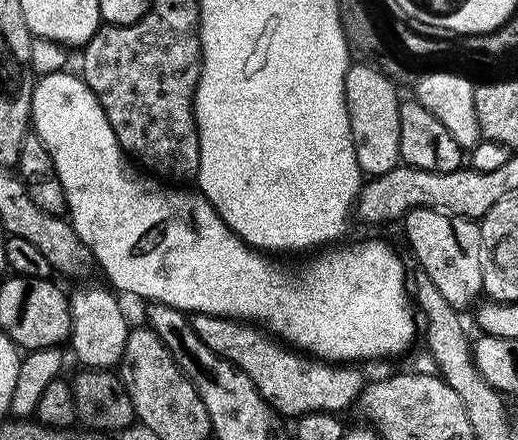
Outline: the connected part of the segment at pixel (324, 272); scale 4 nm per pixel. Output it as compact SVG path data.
M69 71L52 73L50 77L40 78L33 86L33 98L31 99L33 116L31 118L32 132L36 133L39 139L51 151L51 159L55 159L55 171L63 183L65 192L65 204L68 216L71 218L73 230L79 235L79 239L93 253L94 262L105 272L104 280L118 294L134 293L137 297L146 297L146 302L157 302L159 304L170 305L170 307L182 311L194 313L210 313L216 317L231 317L246 323L256 323L260 328L268 331L272 336L280 339L284 344L318 360L330 363L361 363L357 361L381 361L384 357L397 357L400 353L405 353L413 345L413 340L419 337L419 321L415 316L415 305L411 300L411 289L405 285L405 265L401 262L401 257L385 241L365 241L362 245L349 245L346 249L333 247L322 257L317 257L305 270L301 277L289 278L279 266L273 261L268 261L264 252L258 251L246 245L244 241L233 234L231 227L223 223L223 219L211 207L207 198L202 197L200 192L192 191L188 193L185 187L170 187L144 172L138 171L131 164L121 144L115 139L115 131L111 123L107 123L107 115L103 107L99 107L99 99L87 87L87 83L80 76L72 77Z

